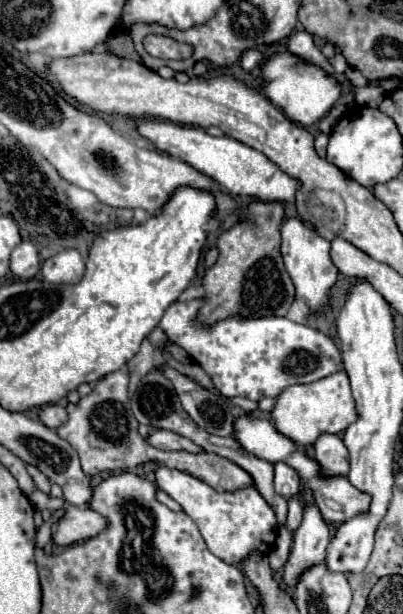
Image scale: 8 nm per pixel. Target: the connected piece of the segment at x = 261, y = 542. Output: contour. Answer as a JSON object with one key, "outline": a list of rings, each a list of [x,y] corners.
{"outline":[[[163,466],[155,472],[155,476],[157,476],[157,486],[165,490],[175,502],[179,502],[183,512],[195,520],[209,550],[215,556],[219,556],[223,562],[241,564],[255,550],[269,554],[275,548],[275,538],[277,538],[275,512],[253,486],[239,488],[235,492],[217,492],[199,478]]]}

